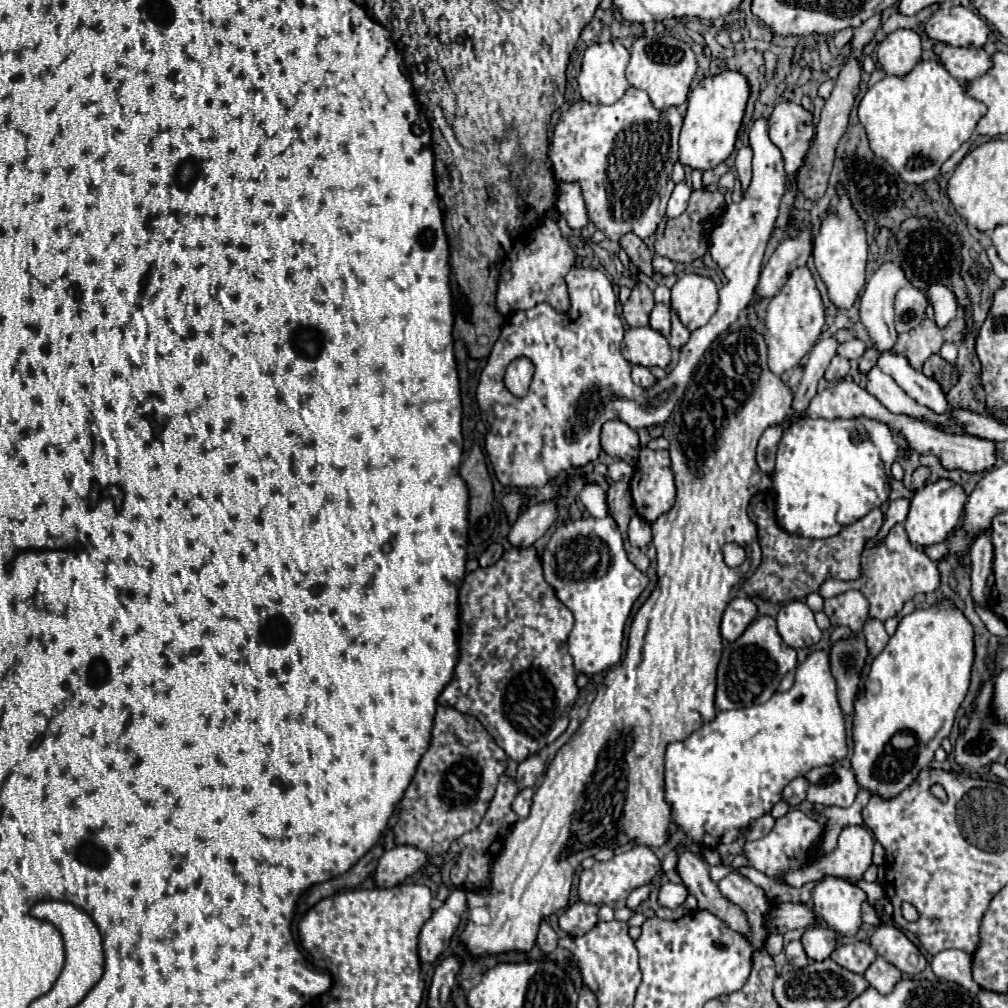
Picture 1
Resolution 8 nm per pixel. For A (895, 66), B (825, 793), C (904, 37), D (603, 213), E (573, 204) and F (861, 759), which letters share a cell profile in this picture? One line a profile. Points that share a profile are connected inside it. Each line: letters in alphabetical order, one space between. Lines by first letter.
A C
B
D
E
F

